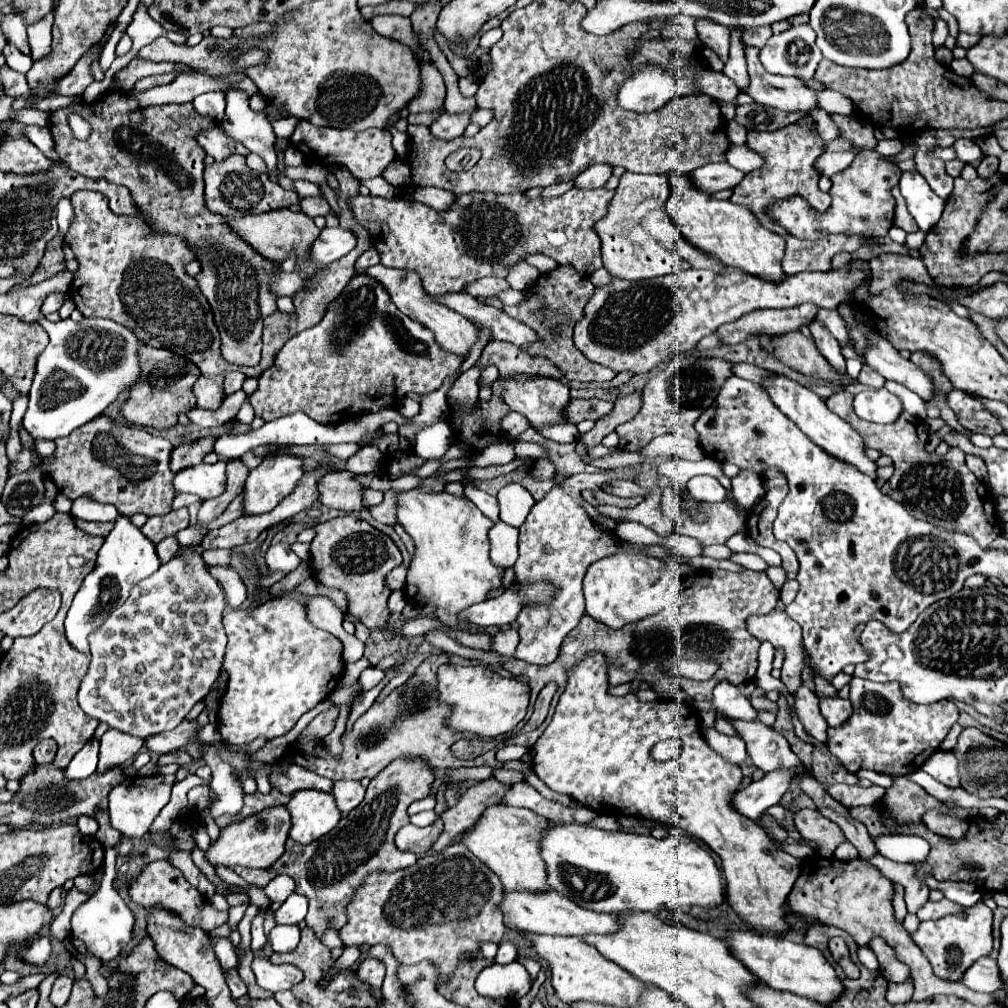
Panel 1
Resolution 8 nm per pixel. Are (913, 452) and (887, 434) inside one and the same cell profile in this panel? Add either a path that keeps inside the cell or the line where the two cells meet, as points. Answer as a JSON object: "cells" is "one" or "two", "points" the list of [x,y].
{"cells":"one","points":[[901,443]]}

